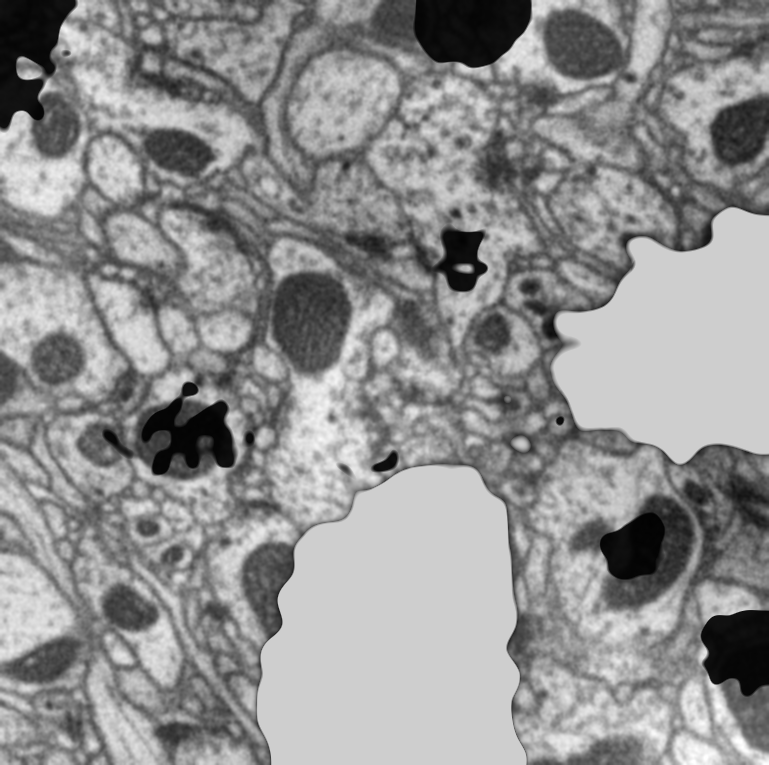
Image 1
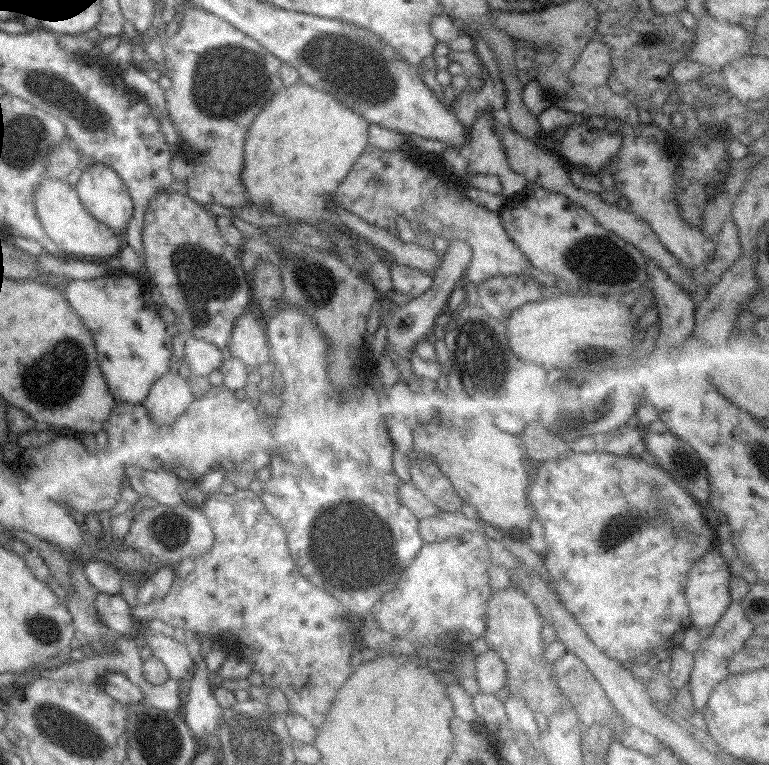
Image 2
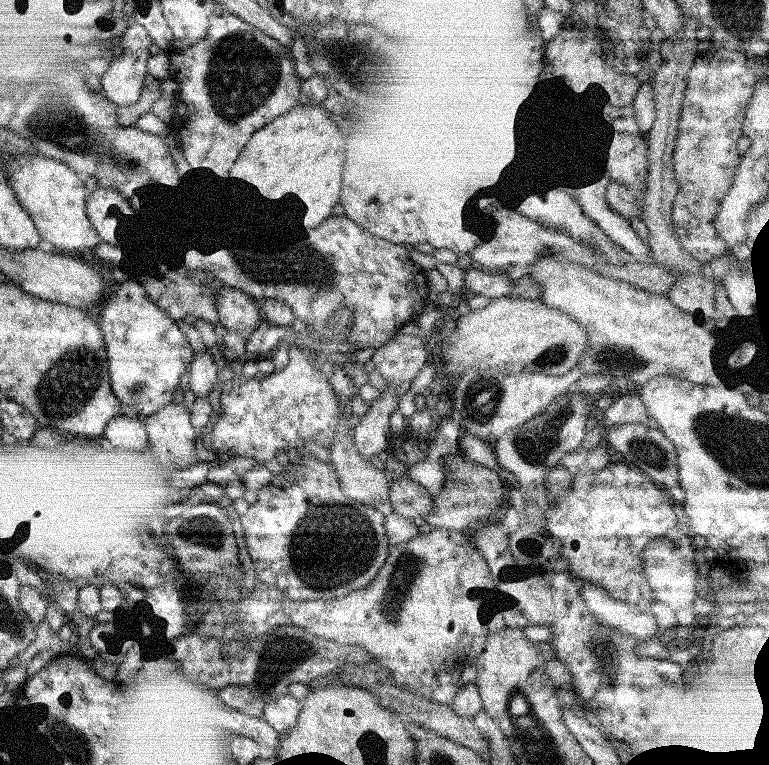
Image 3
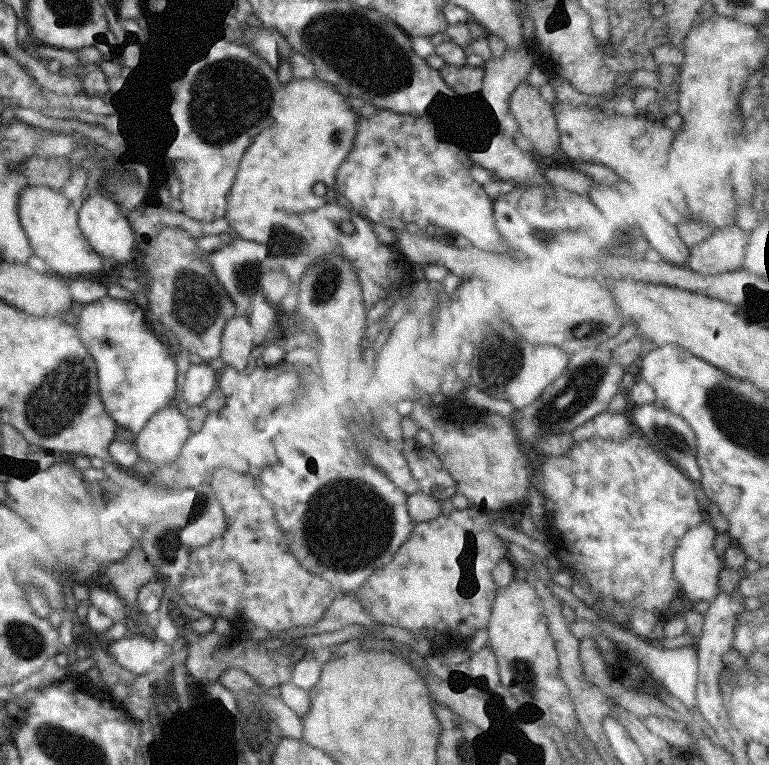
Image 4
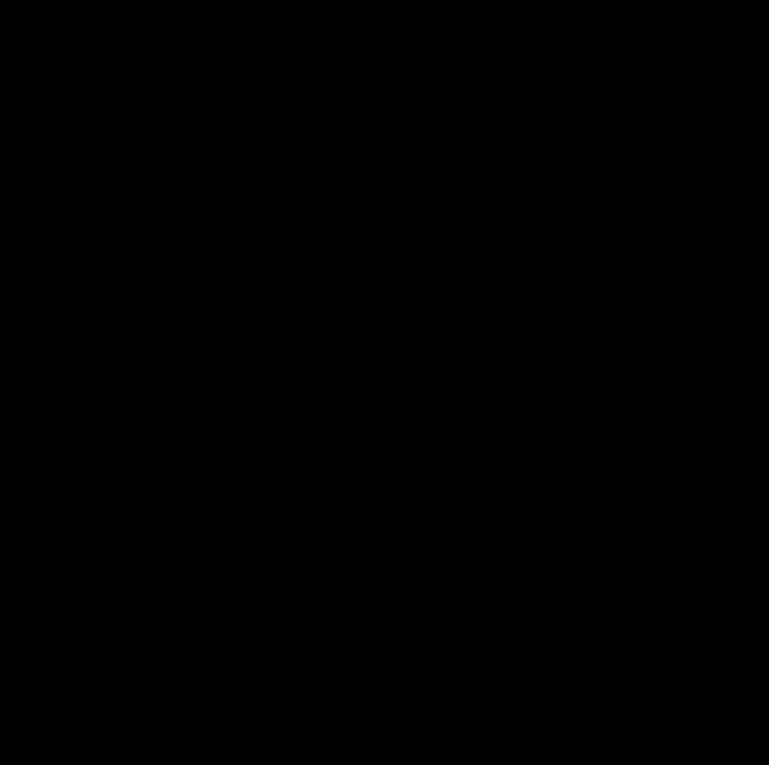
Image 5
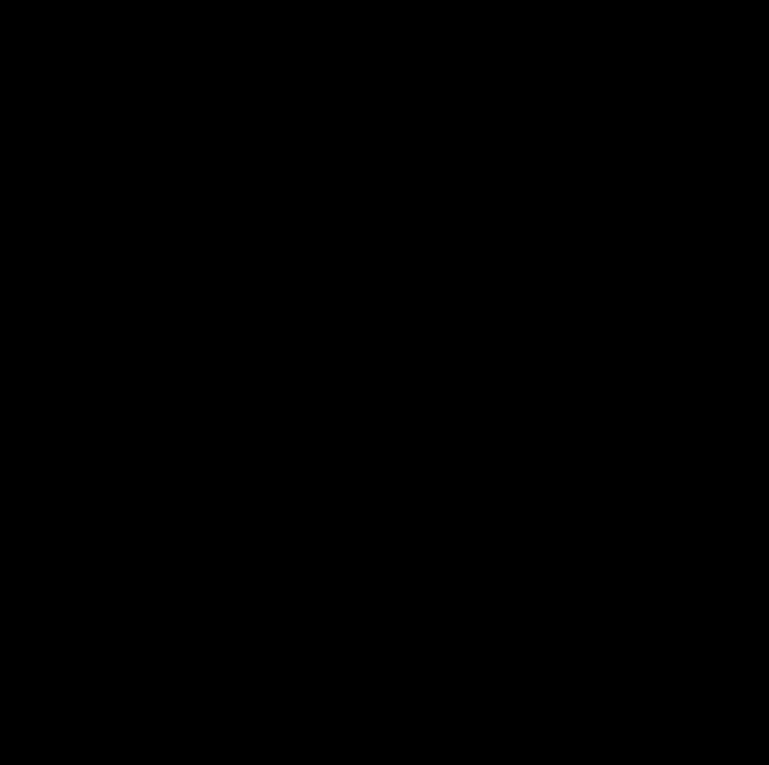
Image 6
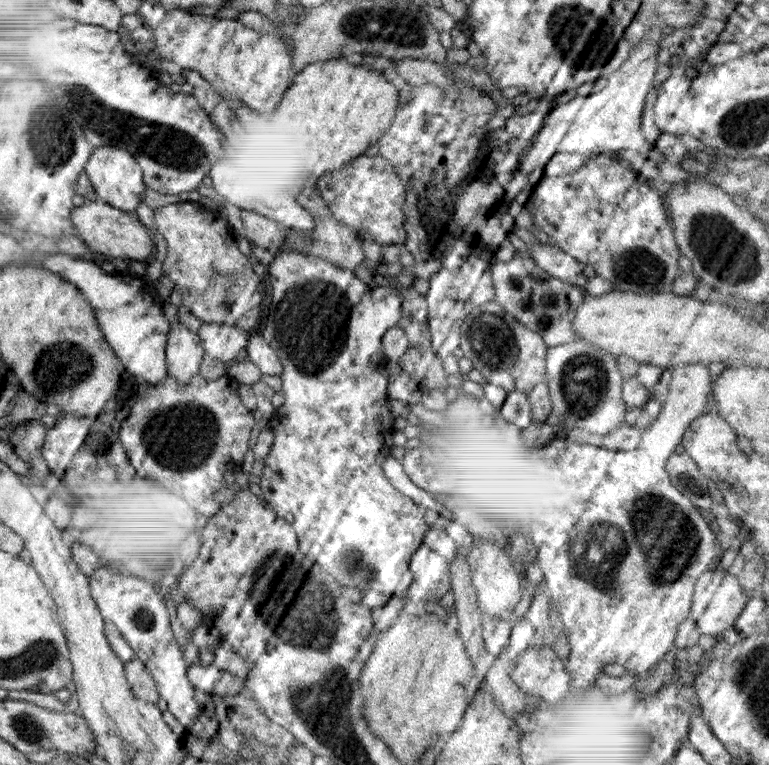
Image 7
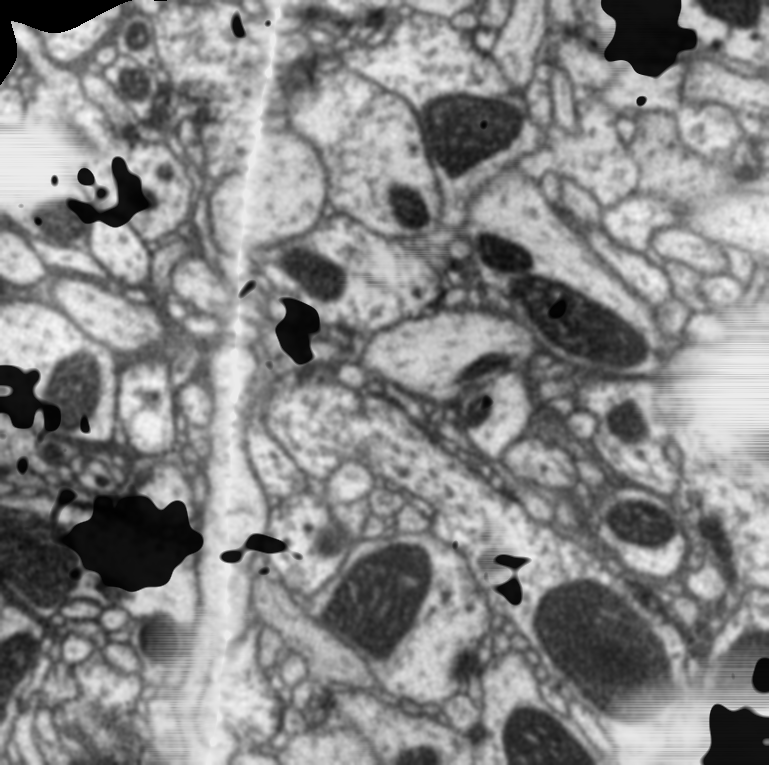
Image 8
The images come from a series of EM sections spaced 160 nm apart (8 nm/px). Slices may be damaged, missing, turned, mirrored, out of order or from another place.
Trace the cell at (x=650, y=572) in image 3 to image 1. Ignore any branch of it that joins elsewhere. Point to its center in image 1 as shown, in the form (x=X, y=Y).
(x=722, y=605)

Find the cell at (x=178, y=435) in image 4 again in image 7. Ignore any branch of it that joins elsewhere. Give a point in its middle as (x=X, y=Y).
(x=184, y=352)

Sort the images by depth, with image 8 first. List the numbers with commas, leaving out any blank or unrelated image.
8, 3, 4, 2, 7, 1

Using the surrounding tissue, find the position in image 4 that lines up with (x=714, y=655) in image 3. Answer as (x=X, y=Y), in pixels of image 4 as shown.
(x=724, y=633)

